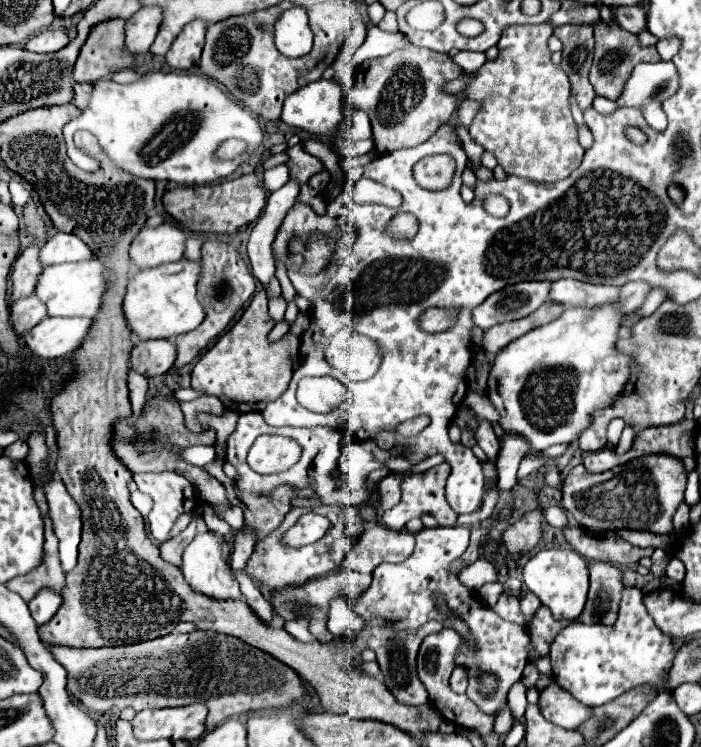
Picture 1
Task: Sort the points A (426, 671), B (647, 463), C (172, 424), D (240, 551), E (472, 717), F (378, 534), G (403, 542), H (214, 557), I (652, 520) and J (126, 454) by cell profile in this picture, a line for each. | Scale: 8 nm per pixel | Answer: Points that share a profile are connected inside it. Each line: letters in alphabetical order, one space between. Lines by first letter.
A E
B I
C J
D
F G
H

